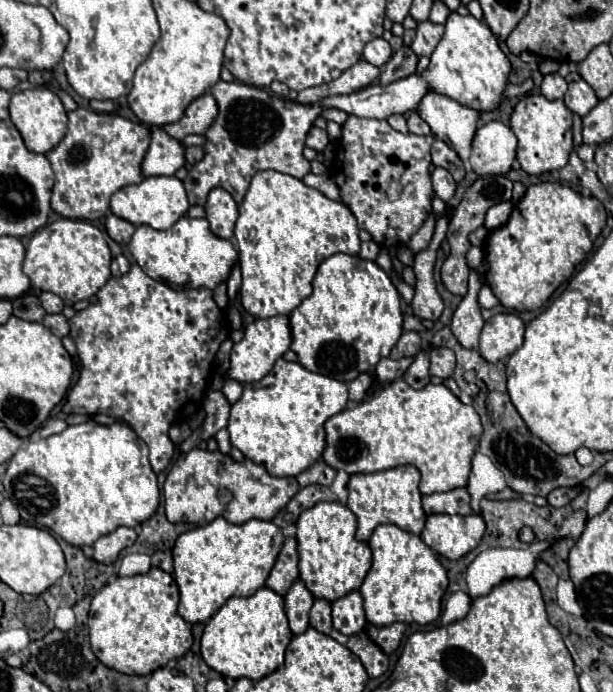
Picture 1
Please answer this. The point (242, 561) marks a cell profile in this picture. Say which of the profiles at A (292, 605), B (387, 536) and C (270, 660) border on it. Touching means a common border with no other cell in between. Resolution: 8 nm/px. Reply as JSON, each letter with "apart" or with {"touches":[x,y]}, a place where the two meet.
{"A":"apart","B":"apart","C":{"touches":[229,598]}}

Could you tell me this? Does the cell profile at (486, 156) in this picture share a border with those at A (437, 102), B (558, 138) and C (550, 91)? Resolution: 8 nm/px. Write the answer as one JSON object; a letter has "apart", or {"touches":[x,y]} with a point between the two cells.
{"A":{"touches":[472,141]},"B":{"touches":[517,141]},"C":"apart"}

